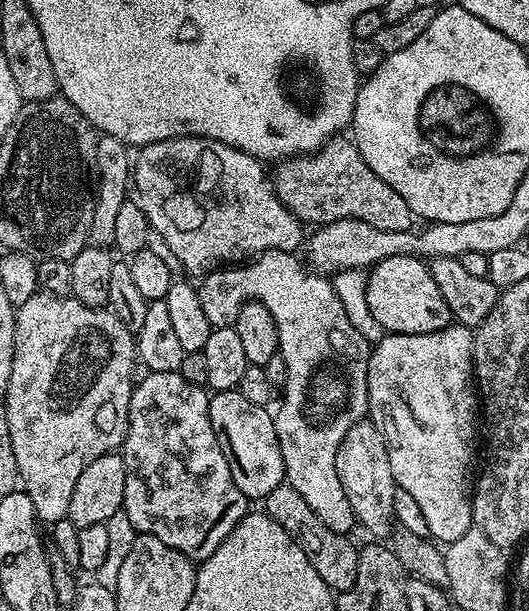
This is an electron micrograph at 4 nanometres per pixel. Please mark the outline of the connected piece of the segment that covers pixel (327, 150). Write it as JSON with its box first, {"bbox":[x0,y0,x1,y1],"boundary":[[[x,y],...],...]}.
{"bbox":[272,134,416,232],"boundary":[[[339,134],[315,152],[305,156],[283,159],[272,172],[274,193],[280,202],[306,226],[321,226],[337,220],[359,220],[376,226],[376,230],[409,232],[416,217],[408,202],[384,182],[372,174],[372,166],[364,162],[353,139]]]}

